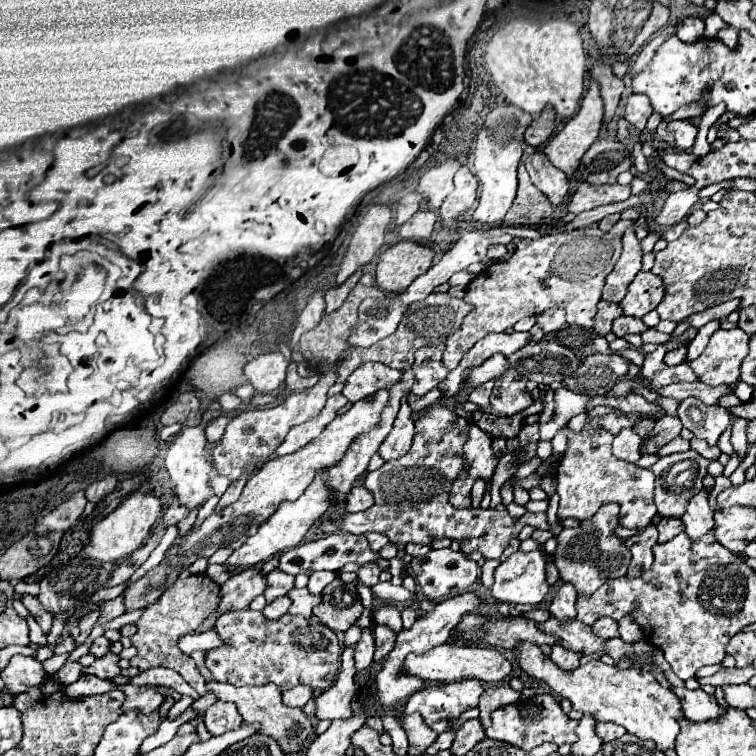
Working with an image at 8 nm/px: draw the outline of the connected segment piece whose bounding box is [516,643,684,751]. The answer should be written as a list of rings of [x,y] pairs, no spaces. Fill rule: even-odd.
[[[518,643],[516,663],[520,669],[536,679],[544,681],[554,693],[568,699],[576,711],[590,713],[598,721],[610,721],[624,727],[628,733],[638,735],[640,739],[652,739],[660,751],[674,749],[678,735],[678,719],[684,717],[680,699],[670,691],[658,685],[658,681],[640,669],[620,671],[616,667],[604,665],[600,659],[576,667],[574,671],[562,671],[554,661],[542,655],[540,647],[534,643]]]

